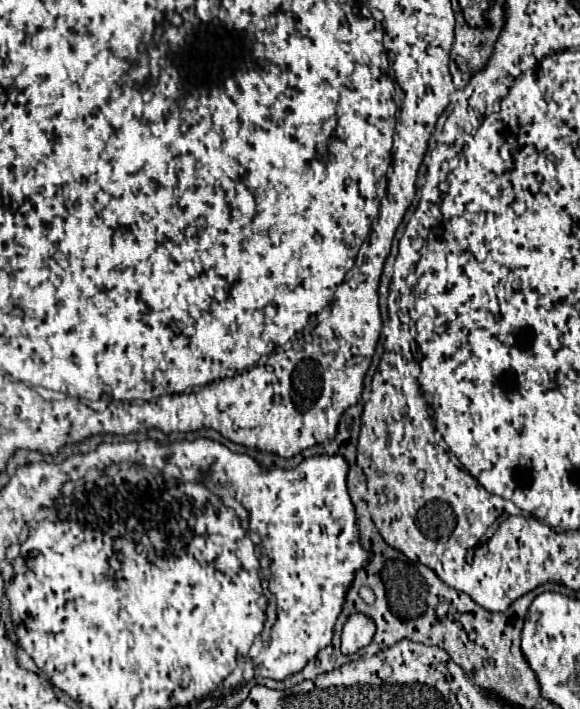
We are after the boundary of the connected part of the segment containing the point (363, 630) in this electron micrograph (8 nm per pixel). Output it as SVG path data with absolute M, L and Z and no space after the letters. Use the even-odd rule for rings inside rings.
M352 614L342 630L342 654L352 656L360 648L368 646L374 636L374 622L364 614Z

